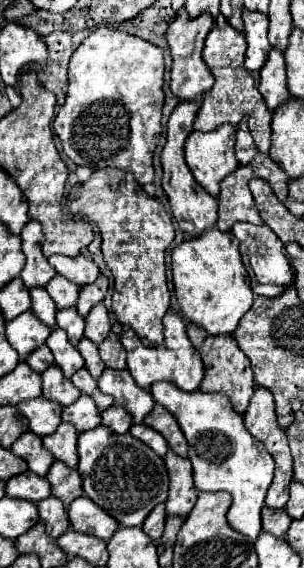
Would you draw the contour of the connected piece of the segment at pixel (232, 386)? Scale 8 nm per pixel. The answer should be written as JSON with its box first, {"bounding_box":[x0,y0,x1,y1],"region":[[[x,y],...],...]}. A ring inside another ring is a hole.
{"bounding_box":[188,324,254,414],"region":[[[188,324],[188,338],[190,338],[192,346],[200,352],[204,368],[206,368],[206,376],[204,376],[204,380],[200,384],[200,392],[226,394],[230,398],[234,410],[238,414],[244,414],[248,404],[250,404],[252,392],[254,392],[254,382],[252,382],[250,360],[238,348],[236,340],[230,334],[226,334],[226,336],[210,336],[210,334],[206,334],[202,328],[198,328],[194,324]]]}

